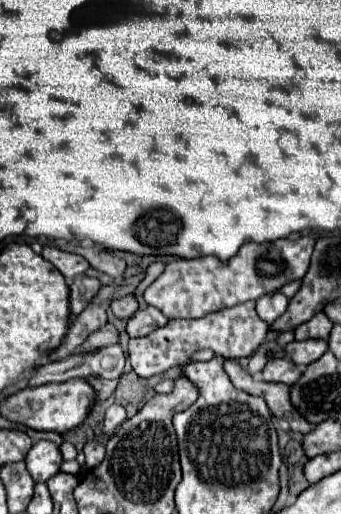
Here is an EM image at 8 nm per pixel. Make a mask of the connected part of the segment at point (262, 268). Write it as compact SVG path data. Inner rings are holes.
M301 236L297 240L277 240L277 242L269 242L269 244L243 244L239 248L239 252L229 258L227 262L217 260L217 256L205 256L205 258L193 258L193 260L173 260L165 266L163 274L145 290L143 298L149 306L159 308L169 320L173 318L203 318L205 314L217 312L221 308L231 308L235 304L247 302L247 300L257 300L263 294L269 292L277 292L281 286L299 280L305 276L305 272L309 270L309 262L311 262L311 252L315 246L315 238L313 236Z

